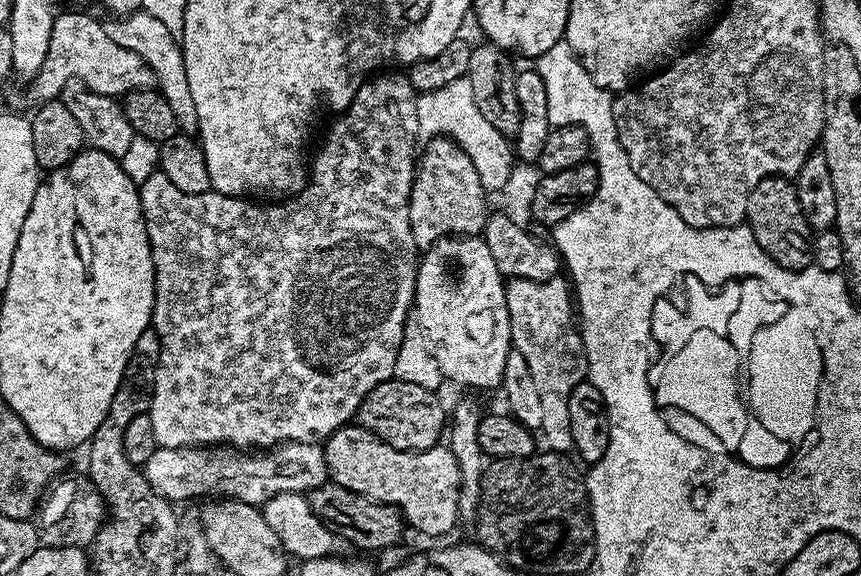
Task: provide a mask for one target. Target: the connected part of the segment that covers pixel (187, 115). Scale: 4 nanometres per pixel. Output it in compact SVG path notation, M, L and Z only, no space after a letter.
M143 10L130 13L128 16L109 19L104 24L106 34L118 42L118 46L126 46L126 50L134 50L150 66L156 75L156 88L170 102L174 114L178 118L181 129L192 134L197 131L198 114L194 110L194 98L190 95L190 81L186 78L186 62L181 41L170 30L166 30L163 22L158 22L150 13Z

